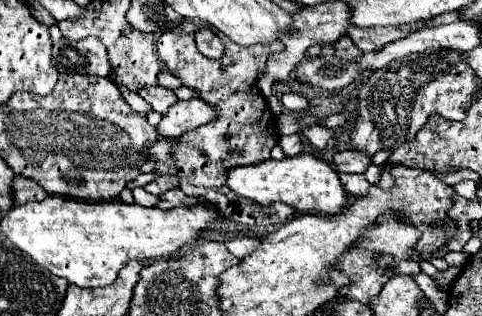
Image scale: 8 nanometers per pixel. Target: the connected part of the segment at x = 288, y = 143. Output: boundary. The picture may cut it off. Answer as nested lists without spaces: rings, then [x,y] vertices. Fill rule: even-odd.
[[[296,133],[288,135],[288,137],[280,137],[278,145],[284,149],[284,153],[288,157],[296,157],[302,153],[302,141],[300,141],[300,135],[296,135]]]

